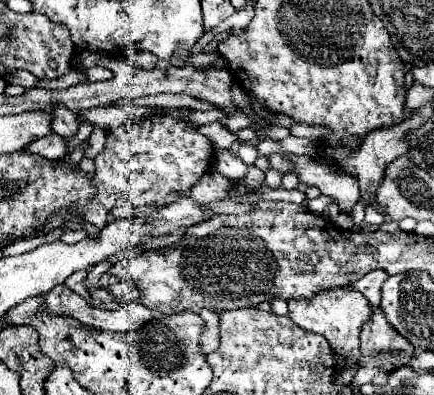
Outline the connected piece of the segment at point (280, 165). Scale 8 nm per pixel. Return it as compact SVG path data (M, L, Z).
M271 154L268 156L268 159L271 162L271 166L273 166L279 174L289 174L289 172L293 172L293 174L295 174L293 164L282 155Z

